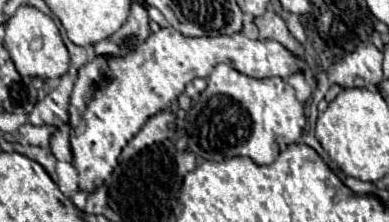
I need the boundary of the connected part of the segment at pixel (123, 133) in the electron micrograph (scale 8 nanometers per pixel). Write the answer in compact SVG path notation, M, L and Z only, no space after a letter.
M174 28L154 32L142 46L126 58L94 56L78 72L74 92L70 96L70 148L72 164L78 172L78 188L94 192L118 166L118 156L128 140L156 112L168 108L188 82L206 78L216 64L228 64L250 78L282 78L306 72L306 62L288 52L276 40L250 40L236 32L230 36L188 38Z

